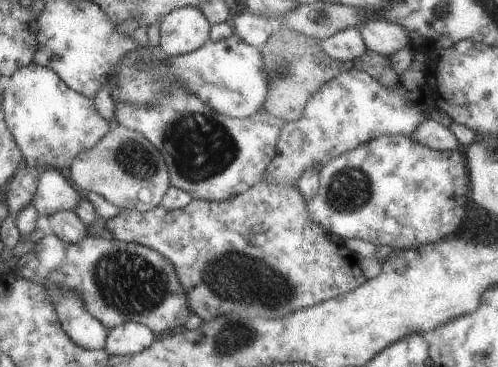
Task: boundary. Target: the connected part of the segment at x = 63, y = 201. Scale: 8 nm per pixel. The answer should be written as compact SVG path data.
M55 168L40 170L36 182L35 192L32 194L32 209L36 217L49 218L53 213L74 211L77 208L80 197L69 181Z

